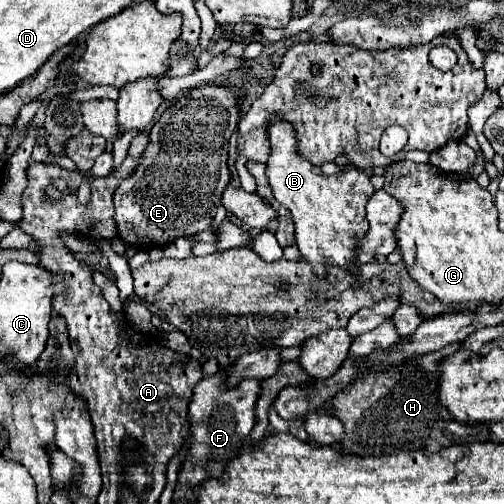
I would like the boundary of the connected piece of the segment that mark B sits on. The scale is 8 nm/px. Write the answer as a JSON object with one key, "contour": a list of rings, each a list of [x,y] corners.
{"contour":[[[286,121],[270,125],[270,159],[266,175],[274,191],[274,199],[290,209],[296,227],[296,245],[306,263],[312,265],[316,277],[328,277],[326,267],[340,267],[358,273],[358,239],[366,235],[366,203],[374,193],[370,177],[360,169],[344,169],[340,177],[326,177],[320,167],[296,153],[294,129]]]}

